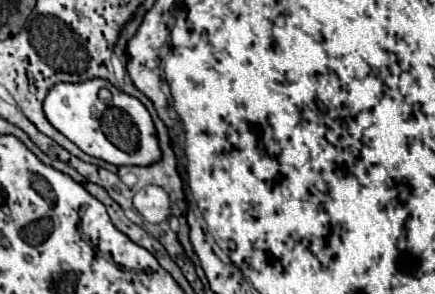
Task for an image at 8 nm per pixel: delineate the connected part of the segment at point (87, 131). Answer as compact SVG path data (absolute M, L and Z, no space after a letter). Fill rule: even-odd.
M88 79L84 83L56 83L56 87L52 87L52 91L48 91L48 95L44 99L44 113L46 113L46 119L64 137L68 137L84 153L88 153L96 159L104 159L114 165L150 165L160 159L160 147L158 147L154 123L152 123L152 117L146 111L146 107L136 97L116 89L106 79ZM104 87L112 93L110 105L104 105L104 101L100 99L100 89L104 89Z

